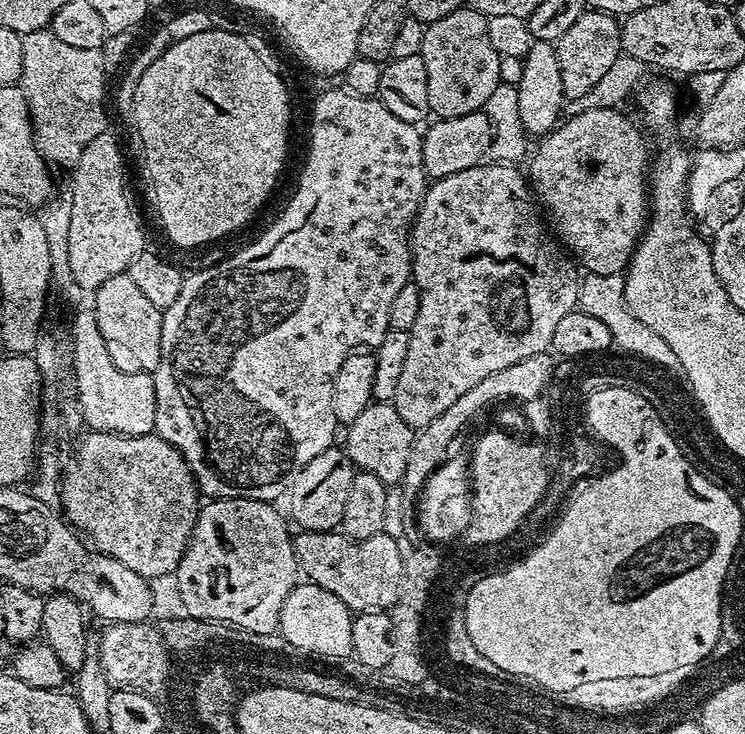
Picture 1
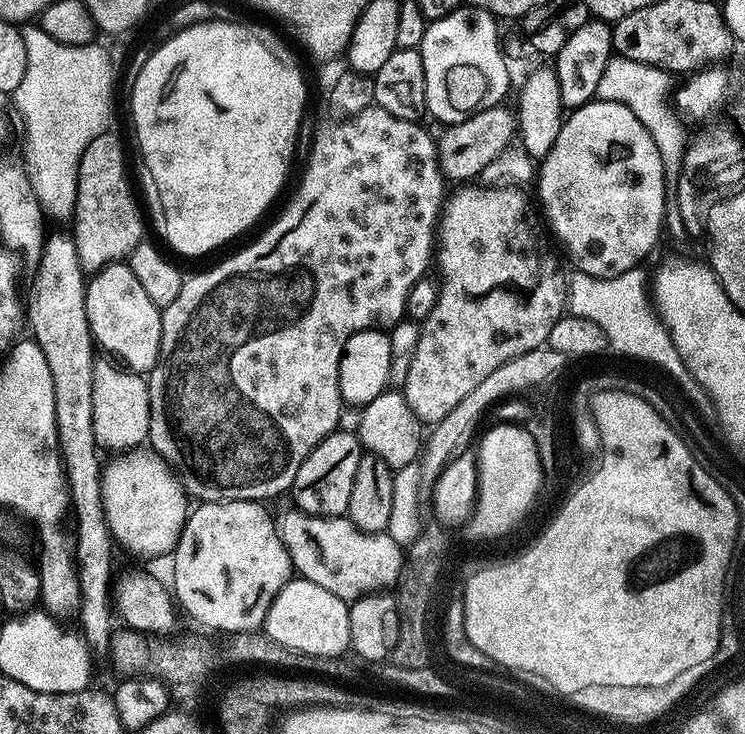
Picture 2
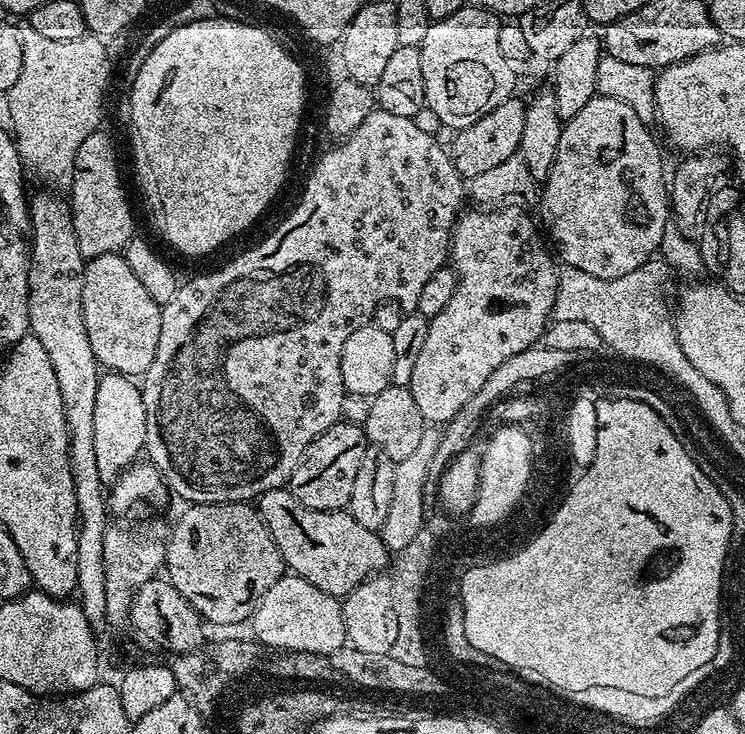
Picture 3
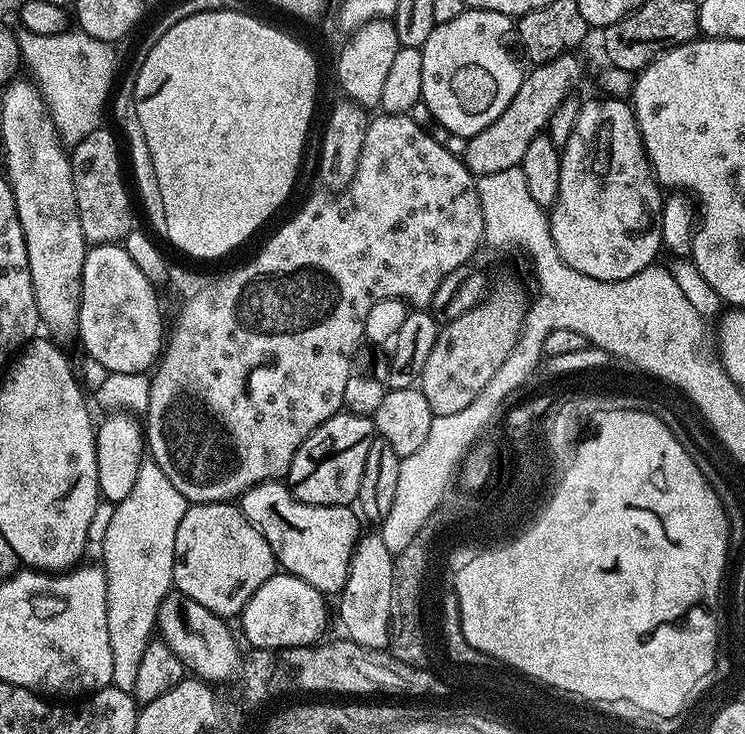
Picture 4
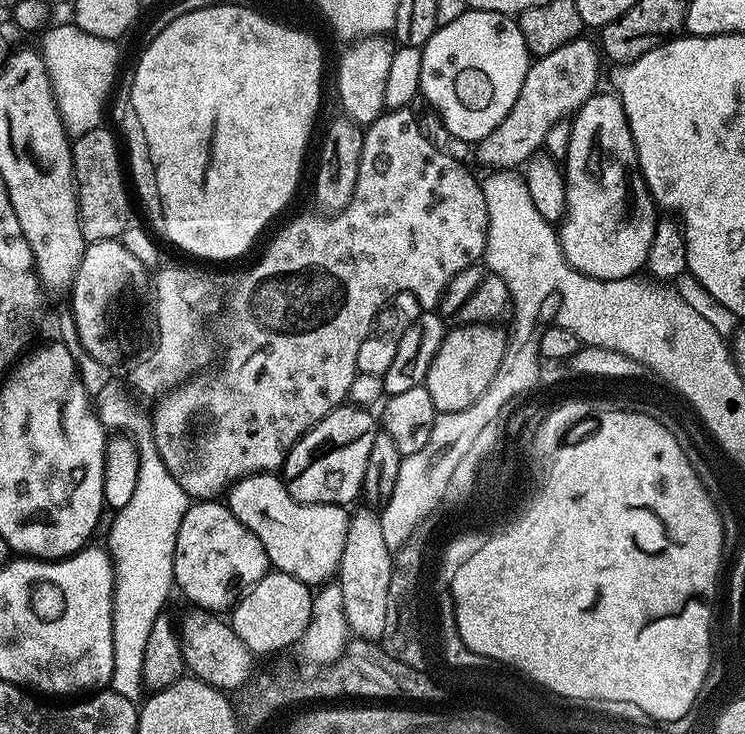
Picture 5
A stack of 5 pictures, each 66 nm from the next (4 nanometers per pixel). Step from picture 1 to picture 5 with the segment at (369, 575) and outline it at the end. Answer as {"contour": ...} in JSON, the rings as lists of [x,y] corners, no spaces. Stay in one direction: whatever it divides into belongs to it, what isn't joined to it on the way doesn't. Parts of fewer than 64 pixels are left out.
{"contour":[[[276,474],[248,476],[233,485],[227,493],[228,509],[236,515],[238,522],[246,526],[262,542],[268,555],[269,565],[277,572],[285,572],[309,586],[323,586],[339,573],[350,512],[339,504],[303,504],[290,495],[283,479]]]}

